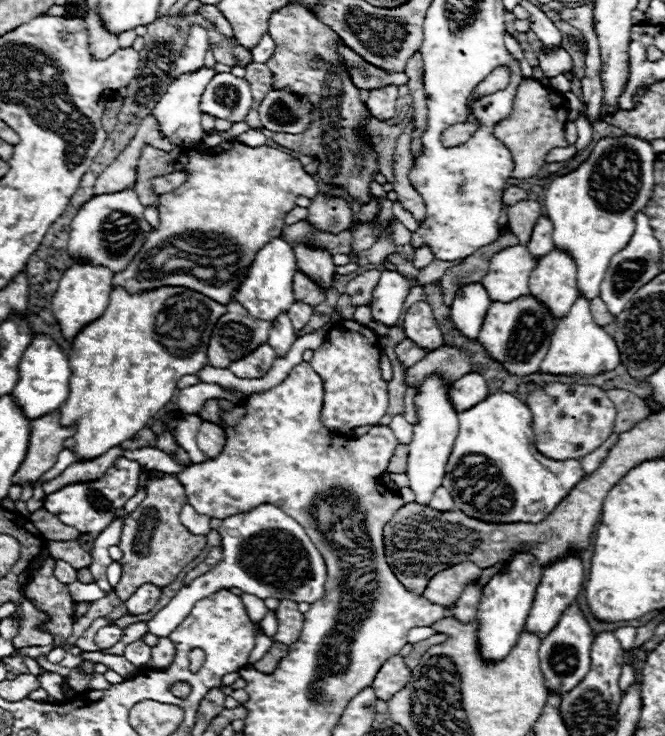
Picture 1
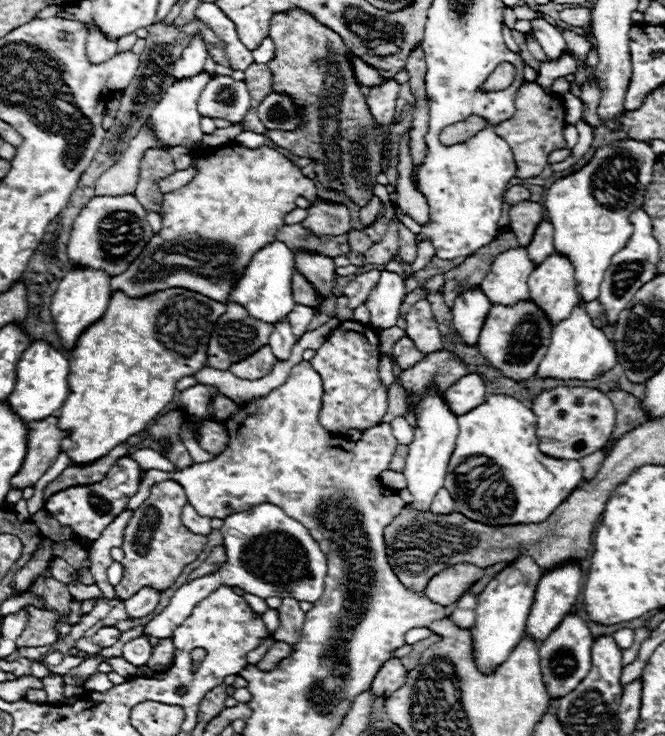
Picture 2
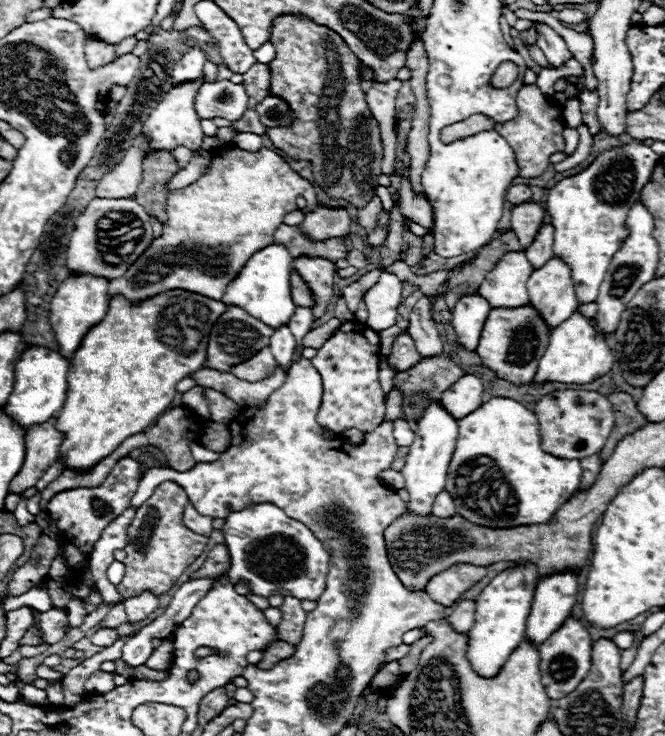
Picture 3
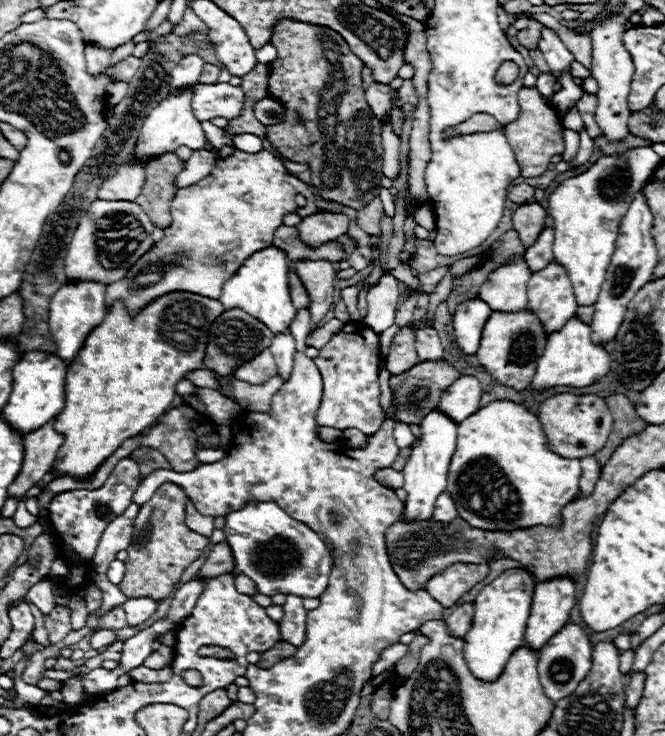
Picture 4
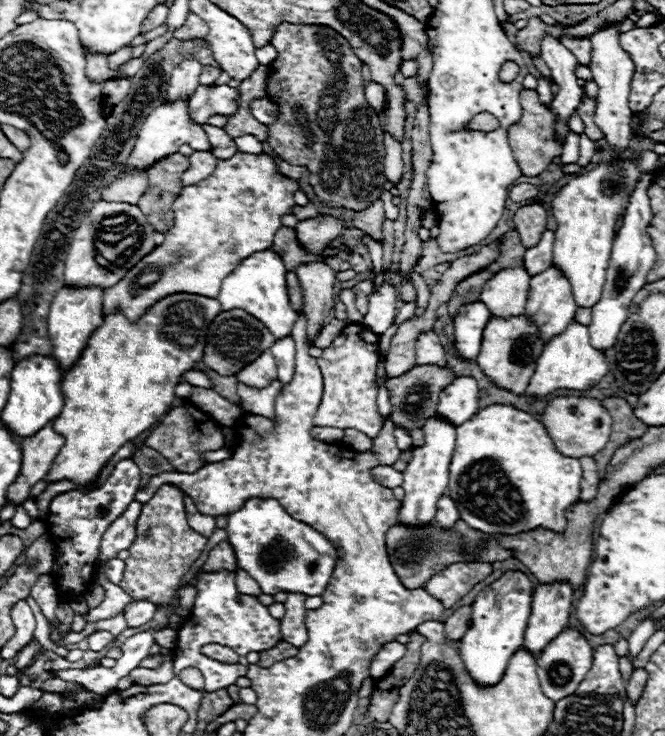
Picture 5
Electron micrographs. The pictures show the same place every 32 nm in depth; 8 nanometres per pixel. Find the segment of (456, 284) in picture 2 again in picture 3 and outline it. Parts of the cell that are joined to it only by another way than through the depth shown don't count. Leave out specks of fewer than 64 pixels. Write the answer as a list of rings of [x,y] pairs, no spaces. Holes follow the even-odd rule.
[[[504,232],[498,240],[492,240],[484,248],[478,250],[476,256],[472,256],[460,270],[450,270],[448,272],[448,290],[446,290],[446,304],[452,310],[456,300],[468,292],[476,292],[480,282],[486,278],[486,274],[492,270],[496,260],[506,254],[508,250],[522,250],[516,234]]]

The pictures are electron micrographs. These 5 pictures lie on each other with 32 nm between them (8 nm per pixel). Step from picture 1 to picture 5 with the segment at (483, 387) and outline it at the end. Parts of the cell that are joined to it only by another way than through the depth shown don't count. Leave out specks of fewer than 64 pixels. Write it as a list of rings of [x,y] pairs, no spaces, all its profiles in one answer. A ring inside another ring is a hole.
[[[456,378],[456,382],[440,392],[438,414],[448,418],[454,426],[460,426],[460,422],[466,422],[478,410],[478,392],[478,382],[474,378]]]

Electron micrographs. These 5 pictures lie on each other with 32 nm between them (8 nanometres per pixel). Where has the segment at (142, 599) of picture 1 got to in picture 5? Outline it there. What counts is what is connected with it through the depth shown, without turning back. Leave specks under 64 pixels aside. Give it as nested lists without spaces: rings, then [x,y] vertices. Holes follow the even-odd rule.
[[[132,600],[130,604],[126,604],[124,608],[126,612],[126,622],[130,628],[136,628],[136,626],[142,626],[146,624],[154,612],[156,612],[156,604],[148,602],[148,600]]]

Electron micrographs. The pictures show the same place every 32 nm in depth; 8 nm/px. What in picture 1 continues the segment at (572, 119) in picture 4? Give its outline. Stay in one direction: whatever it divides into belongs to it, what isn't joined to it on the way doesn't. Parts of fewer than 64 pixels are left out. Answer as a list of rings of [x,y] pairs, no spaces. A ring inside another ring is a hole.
[[[571,91],[564,93],[564,98],[566,98],[568,104],[568,121],[576,121],[584,111],[583,103]]]

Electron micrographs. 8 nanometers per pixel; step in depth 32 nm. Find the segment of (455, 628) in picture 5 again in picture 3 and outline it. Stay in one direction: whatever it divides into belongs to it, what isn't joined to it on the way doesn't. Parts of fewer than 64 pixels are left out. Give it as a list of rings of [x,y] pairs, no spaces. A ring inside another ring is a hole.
[[[458,600],[448,620],[456,630],[468,632],[474,626],[474,608],[476,608],[476,600]]]

